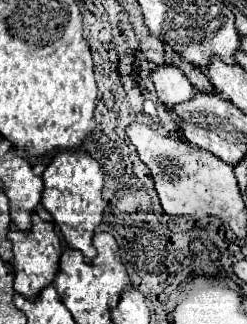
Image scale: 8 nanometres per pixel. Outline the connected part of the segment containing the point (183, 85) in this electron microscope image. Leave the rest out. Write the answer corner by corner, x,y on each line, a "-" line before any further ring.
172,64
152,68
150,78
156,86
158,98
168,110
178,102
186,102
194,94
194,86
190,84
190,80

